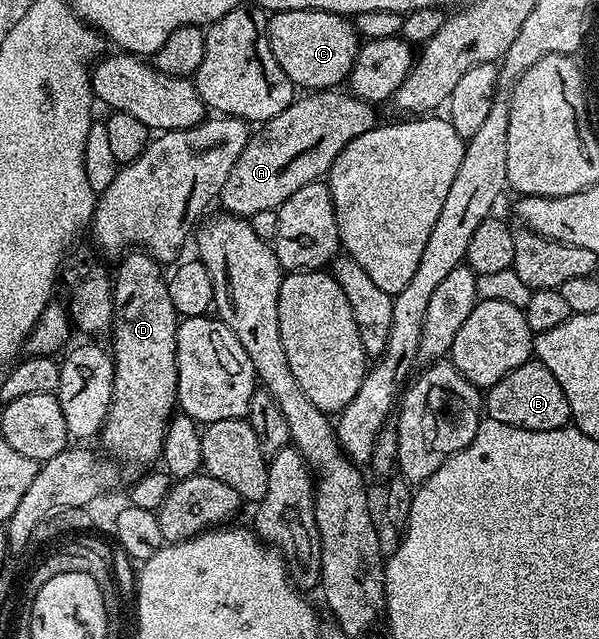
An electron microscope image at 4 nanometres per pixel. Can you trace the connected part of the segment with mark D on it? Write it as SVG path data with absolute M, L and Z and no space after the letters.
M129 250L119 257L116 272L114 268L114 287L112 290L112 327L110 329L110 337L112 336L112 348L110 347L110 355L112 365L114 366L114 394L110 402L110 410L104 419L104 426L98 433L98 440L104 443L103 451L105 453L113 452L116 456L125 456L132 464L148 464L144 466L152 466L152 464L161 459L164 451L164 435L168 429L168 421L172 419L177 411L176 387L178 386L178 362L176 361L176 325L178 317L174 310L174 302L170 302L170 290L166 279L165 269L159 260L155 260L149 252L143 250Z

